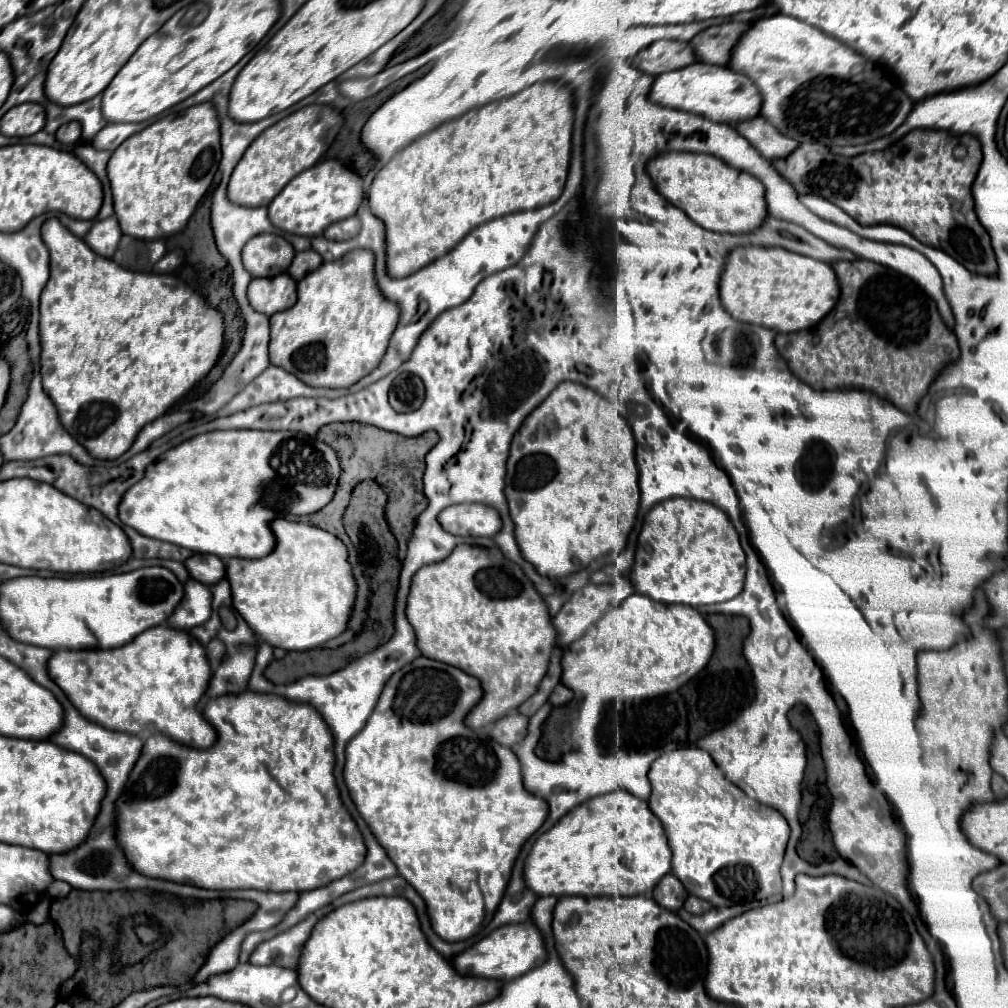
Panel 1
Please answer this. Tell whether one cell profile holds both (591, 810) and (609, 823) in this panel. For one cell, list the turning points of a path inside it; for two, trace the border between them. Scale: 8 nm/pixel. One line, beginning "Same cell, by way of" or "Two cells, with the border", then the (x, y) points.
Same cell, by way of (600, 817)

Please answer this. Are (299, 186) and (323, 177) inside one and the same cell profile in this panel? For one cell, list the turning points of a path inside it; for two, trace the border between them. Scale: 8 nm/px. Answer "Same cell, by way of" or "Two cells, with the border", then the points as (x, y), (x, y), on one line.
Same cell, by way of (315, 185)

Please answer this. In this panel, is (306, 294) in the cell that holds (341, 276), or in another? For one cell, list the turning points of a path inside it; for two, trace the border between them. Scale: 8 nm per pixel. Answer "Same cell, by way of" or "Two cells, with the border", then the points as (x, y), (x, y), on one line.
Same cell, by way of (317, 281)

